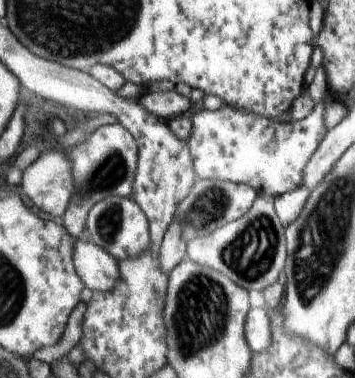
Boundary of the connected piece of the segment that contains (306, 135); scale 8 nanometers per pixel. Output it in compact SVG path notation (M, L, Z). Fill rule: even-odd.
M228 104L215 112L203 110L196 113L186 141L196 179L243 183L259 194L270 194L275 198L295 190L300 187L304 166L327 132L324 112L324 104L316 104L305 118L283 123Z

